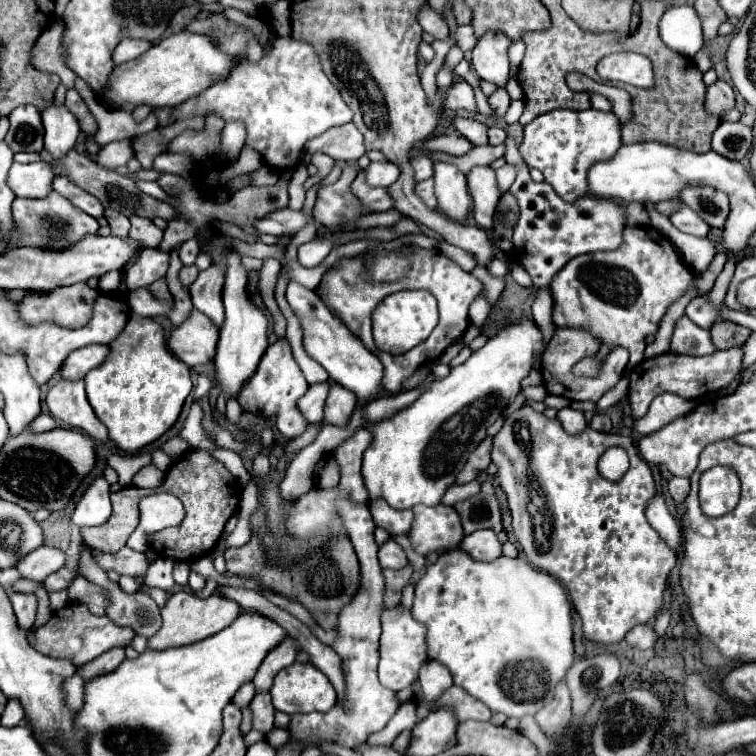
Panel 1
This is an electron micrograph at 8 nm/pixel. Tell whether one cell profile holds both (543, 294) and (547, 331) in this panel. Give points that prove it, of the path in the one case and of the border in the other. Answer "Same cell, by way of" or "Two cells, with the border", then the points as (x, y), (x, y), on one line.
Same cell, by way of (543, 313)

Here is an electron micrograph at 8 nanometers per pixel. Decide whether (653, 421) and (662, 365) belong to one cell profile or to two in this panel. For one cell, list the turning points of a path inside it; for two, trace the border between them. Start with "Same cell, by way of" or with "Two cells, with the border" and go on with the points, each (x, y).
Two cells, with the border (635, 420), (641, 419), (642, 417), (645, 417), (648, 414), (651, 402), (661, 392), (675, 393), (676, 395), (682, 397), (682, 399), (698, 401)

